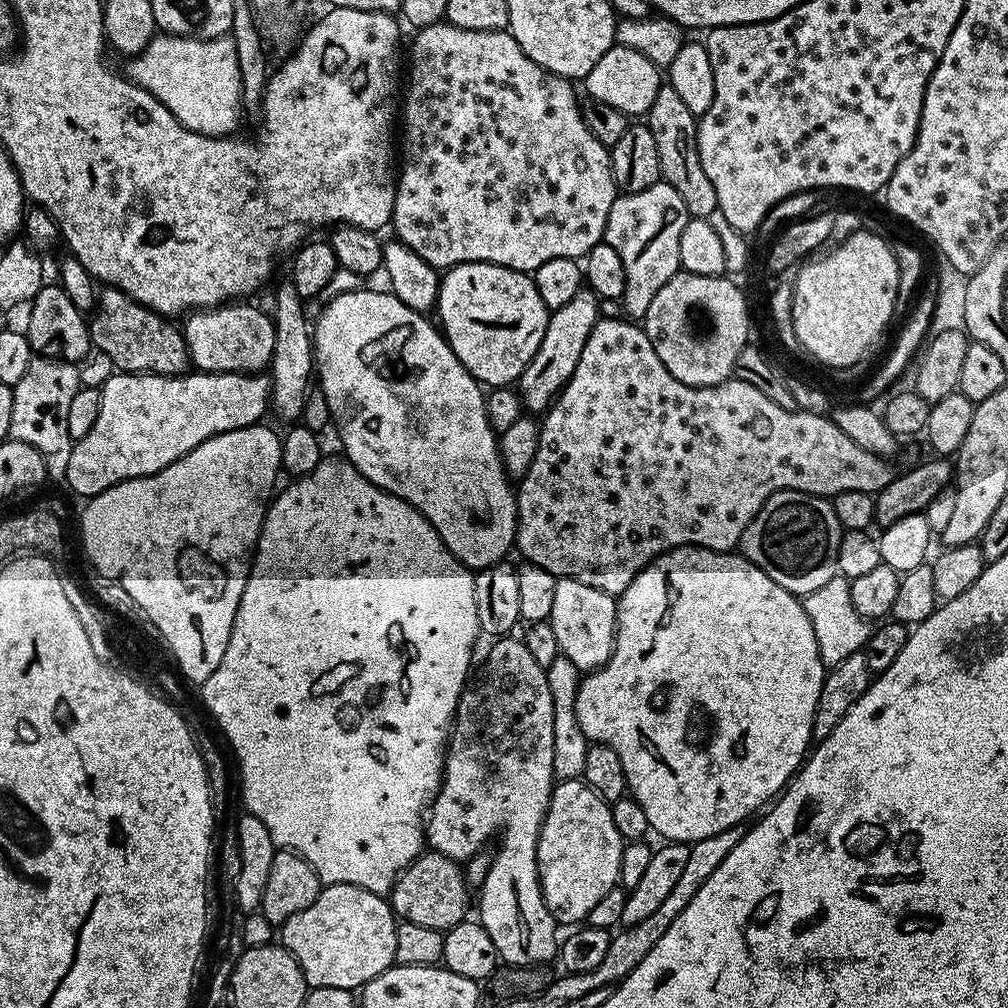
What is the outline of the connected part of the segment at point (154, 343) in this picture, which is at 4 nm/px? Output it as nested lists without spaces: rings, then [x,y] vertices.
[[[104,286],[99,290],[101,292],[96,300],[96,313],[90,316],[91,343],[96,352],[104,352],[105,358],[113,364],[113,369],[121,372],[149,372],[155,376],[183,376],[189,371],[188,347],[184,342],[183,331],[177,325],[175,328],[171,319],[142,307],[120,288]]]

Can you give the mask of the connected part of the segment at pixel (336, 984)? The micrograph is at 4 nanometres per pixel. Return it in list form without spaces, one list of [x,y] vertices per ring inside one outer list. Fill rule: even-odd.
[[[329,884],[321,887],[318,898],[314,898],[314,902],[306,906],[306,910],[298,910],[294,918],[283,924],[278,932],[278,940],[298,962],[304,975],[305,985],[309,989],[360,990],[395,963],[398,928],[398,920],[392,905],[384,896],[374,894],[371,890],[362,890],[353,884]]]

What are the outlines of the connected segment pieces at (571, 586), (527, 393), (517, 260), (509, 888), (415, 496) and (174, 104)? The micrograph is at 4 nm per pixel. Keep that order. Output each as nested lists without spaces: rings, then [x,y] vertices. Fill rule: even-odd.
[[[567,578],[557,579],[554,586],[554,607],[547,621],[554,626],[554,635],[558,637],[560,655],[570,658],[581,673],[595,672],[608,661],[616,641],[616,600],[586,582]]]
[[[581,290],[566,302],[566,306],[555,309],[548,317],[546,334],[542,334],[542,346],[526,366],[518,381],[520,400],[532,414],[543,414],[552,407],[552,401],[559,396],[564,383],[574,374],[578,358],[582,358],[582,346],[590,338],[598,319],[598,298],[590,290]]]
[[[441,22],[419,29],[412,40],[412,53],[406,56],[408,89],[402,92],[402,128],[404,124],[404,161],[398,164],[396,197],[391,227],[396,228],[395,239],[400,240],[418,258],[438,270],[447,270],[459,264],[486,262],[506,266],[515,272],[536,272],[542,262],[550,258],[583,258],[590,249],[604,239],[606,222],[610,218],[610,206],[614,206],[618,189],[612,173],[612,158],[609,148],[590,130],[584,121],[581,101],[576,101],[573,81],[548,72],[538,62],[526,58],[522,46],[511,32],[501,30],[462,30],[458,26]]]
[[[500,638],[493,643],[496,645],[489,650],[480,673],[475,673],[460,693],[444,753],[444,778],[426,813],[426,844],[433,852],[467,862],[495,832],[500,832],[500,849],[495,849],[490,870],[478,888],[479,923],[490,934],[503,963],[547,965],[548,959],[558,952],[558,925],[540,893],[536,847],[554,787],[554,702],[550,699],[545,668],[534,662],[523,639],[512,639]]]
[[[357,290],[347,292],[338,298],[327,301],[323,305],[320,317],[314,320],[312,335],[312,349],[315,352],[314,372],[320,376],[318,390],[326,398],[326,406],[330,406],[332,415],[331,423],[336,424],[336,432],[344,443],[343,455],[350,463],[362,473],[368,481],[398,498],[402,498],[407,504],[412,504],[427,518],[436,528],[436,533],[444,539],[444,545],[450,552],[461,560],[468,568],[479,570],[489,568],[491,564],[501,563],[508,551],[513,551],[516,538],[516,493],[513,485],[504,473],[504,460],[500,456],[498,434],[490,426],[486,414],[485,389],[480,381],[474,379],[462,366],[462,362],[454,354],[452,347],[444,339],[443,331],[435,323],[428,321],[429,317],[423,312],[410,310],[391,291],[364,292]]]
[[[157,34],[146,50],[142,50],[139,56],[131,57],[127,64],[128,79],[154,94],[154,98],[158,98],[158,102],[162,102],[162,106],[166,106],[166,110],[170,110],[170,114],[174,114],[182,126],[203,136],[226,136],[237,131],[236,123],[242,117],[241,88],[238,54],[231,35],[213,40],[192,40],[188,36]]]

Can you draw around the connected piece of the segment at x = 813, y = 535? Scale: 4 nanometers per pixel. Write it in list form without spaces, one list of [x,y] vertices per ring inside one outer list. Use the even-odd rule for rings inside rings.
[[[776,492],[760,507],[750,526],[746,526],[738,548],[751,564],[774,578],[778,586],[803,598],[818,590],[818,586],[826,586],[830,578],[838,575],[836,559],[841,535],[842,529],[832,509],[831,499],[815,496],[812,492]]]

